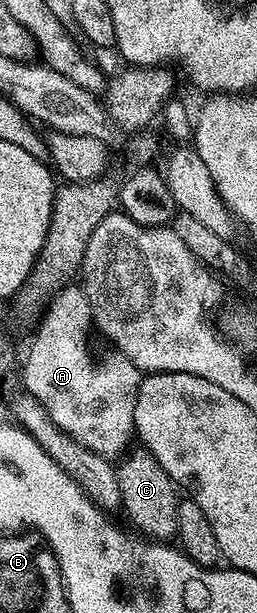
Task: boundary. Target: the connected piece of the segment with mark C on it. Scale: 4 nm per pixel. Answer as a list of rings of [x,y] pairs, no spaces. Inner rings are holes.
[[[141,446],[135,449],[135,452],[127,451],[117,465],[122,499],[121,511],[126,512],[127,518],[135,524],[133,527],[143,537],[159,542],[173,541],[178,535],[176,510],[180,499],[179,489],[164,470],[164,466],[160,466],[160,462],[156,462],[156,458],[152,458],[150,452]]]

